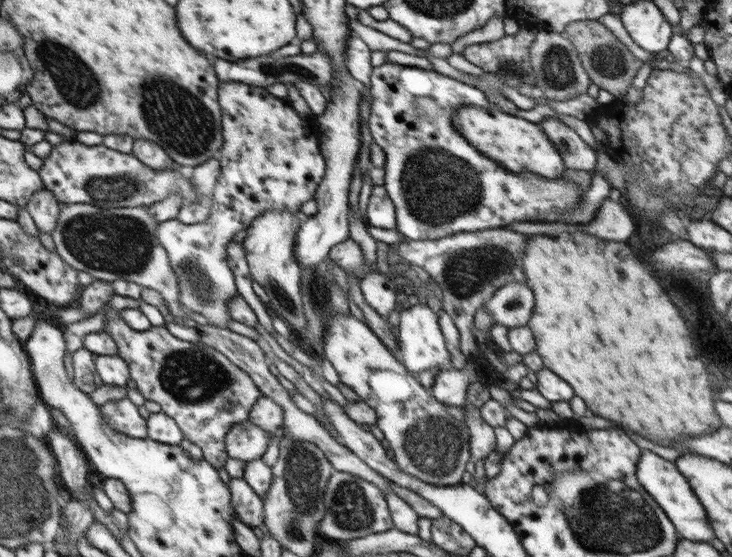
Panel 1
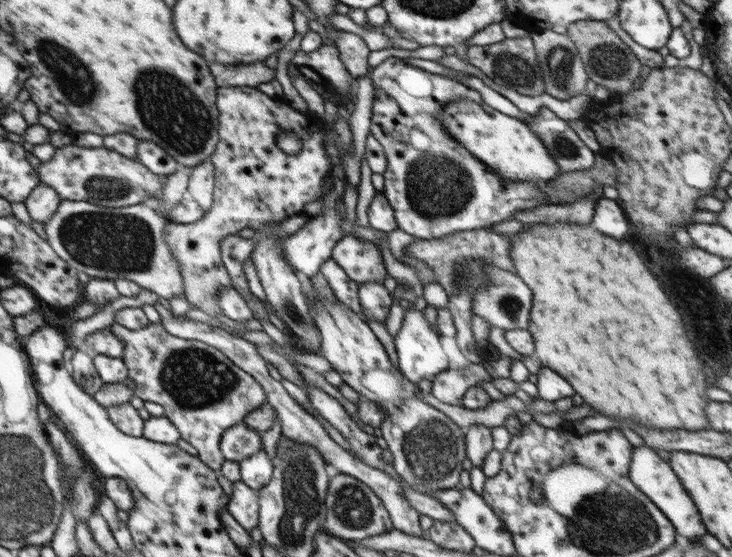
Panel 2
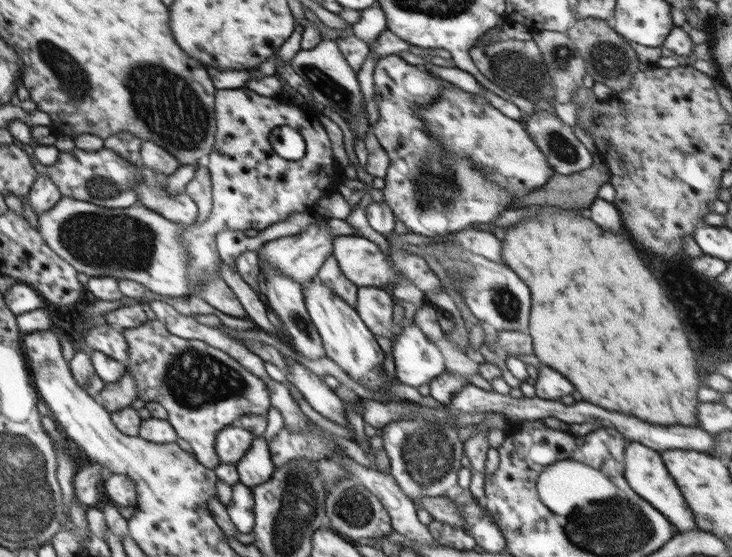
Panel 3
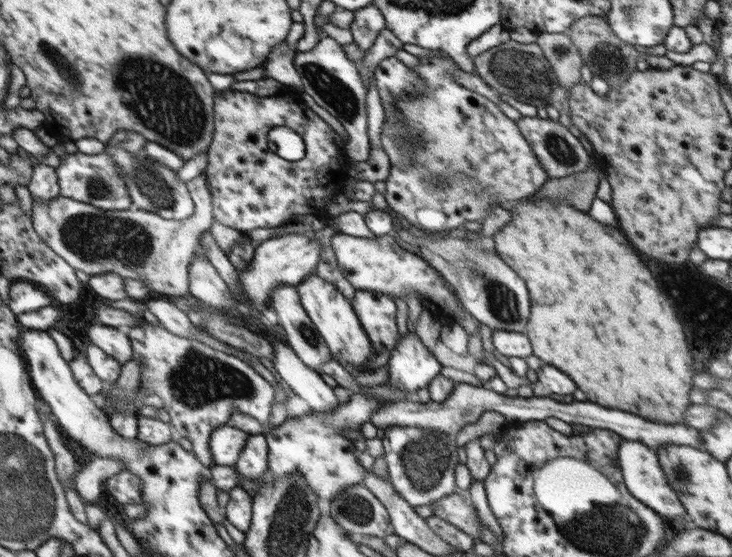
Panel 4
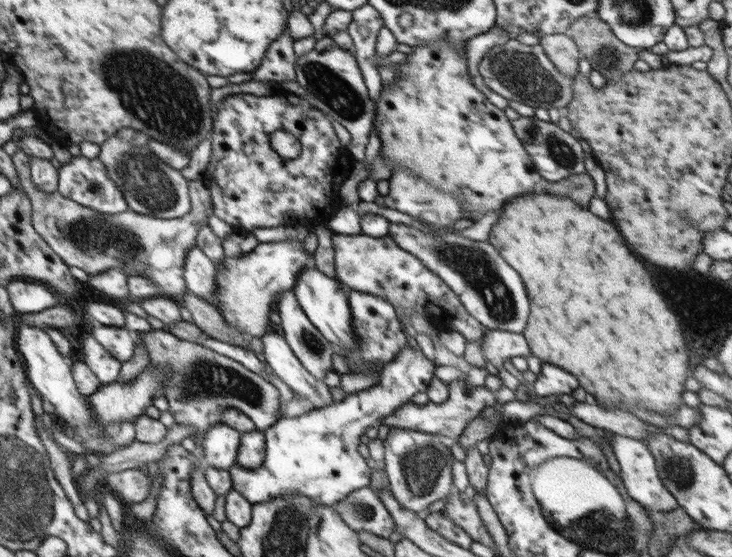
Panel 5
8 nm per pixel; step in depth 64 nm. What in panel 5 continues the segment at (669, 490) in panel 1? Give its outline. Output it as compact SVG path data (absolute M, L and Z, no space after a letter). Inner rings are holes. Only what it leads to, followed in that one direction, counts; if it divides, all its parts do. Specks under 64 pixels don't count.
M609 434L609 444L622 470L624 486L635 502L638 502L642 507L646 507L646 509L664 513L671 512L679 507L674 496L666 490L666 486L664 486L664 482L662 482L660 474L656 470L656 460L653 454L648 451L647 445L643 440L620 436L618 434Z

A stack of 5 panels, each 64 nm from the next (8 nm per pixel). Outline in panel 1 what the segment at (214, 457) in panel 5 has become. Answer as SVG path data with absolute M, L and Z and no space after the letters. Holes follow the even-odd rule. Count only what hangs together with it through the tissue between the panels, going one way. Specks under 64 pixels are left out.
M249 420L234 424L225 437L226 453L229 458L246 462L262 458L268 447L268 439L273 433L280 438L283 436L283 429L279 427L274 432L266 433Z

